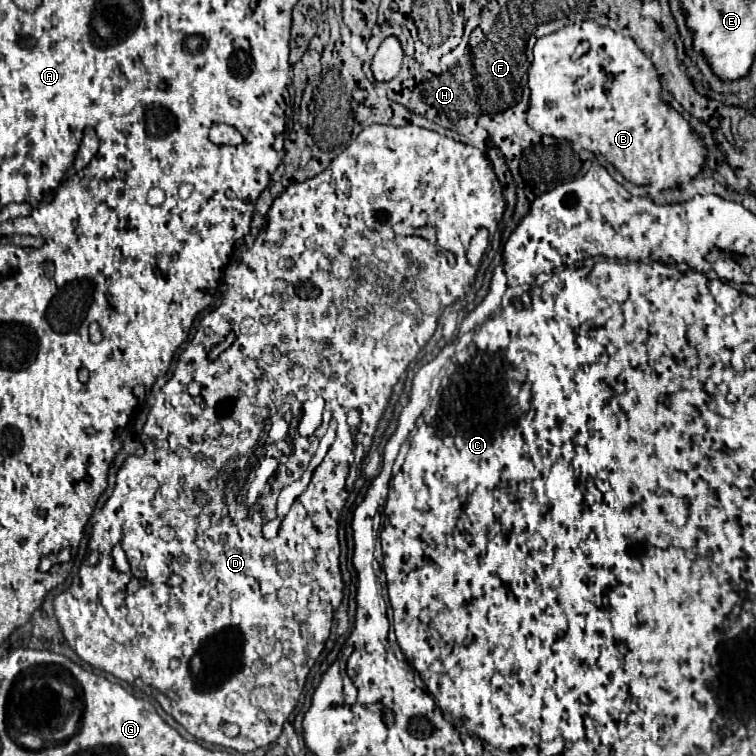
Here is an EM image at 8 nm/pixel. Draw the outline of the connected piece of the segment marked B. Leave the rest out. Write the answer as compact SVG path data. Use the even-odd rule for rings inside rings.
M580 21L538 39L528 69L528 87L532 91L528 125L532 129L604 155L634 185L648 183L654 189L668 189L702 171L706 159L702 139L660 99L658 73L644 51L610 27ZM580 43L588 43L588 51L576 57Z

